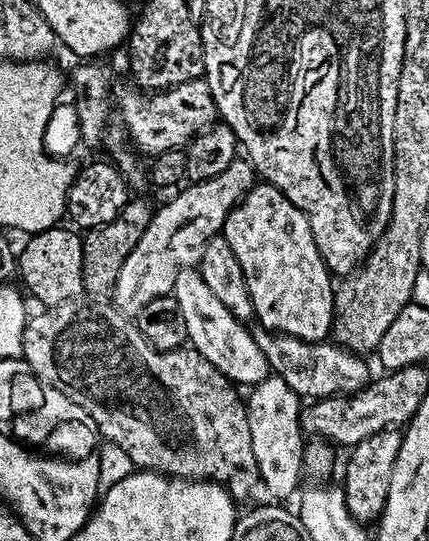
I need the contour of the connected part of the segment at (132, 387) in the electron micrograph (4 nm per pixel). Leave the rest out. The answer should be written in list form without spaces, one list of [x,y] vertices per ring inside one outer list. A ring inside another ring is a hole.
[[[78,298],[56,306],[46,307],[41,310],[38,316],[30,315],[26,319],[25,329],[23,330],[23,359],[28,364],[29,369],[40,378],[42,384],[50,384],[52,388],[59,390],[67,398],[71,398],[71,402],[75,402],[75,406],[83,406],[83,410],[87,410],[87,414],[91,414],[98,433],[104,439],[106,436],[119,451],[125,452],[126,458],[138,469],[160,472],[162,476],[179,480],[204,480],[219,484],[224,486],[229,491],[229,495],[237,502],[247,499],[256,488],[258,490],[262,483],[255,454],[252,452],[246,401],[242,397],[237,397],[238,389],[215,366],[211,366],[211,362],[207,362],[207,358],[203,358],[203,354],[199,354],[192,346],[176,348],[170,352],[161,352],[159,349],[150,346],[147,338],[138,330],[136,323],[124,312],[120,312],[112,303],[101,298]]]

